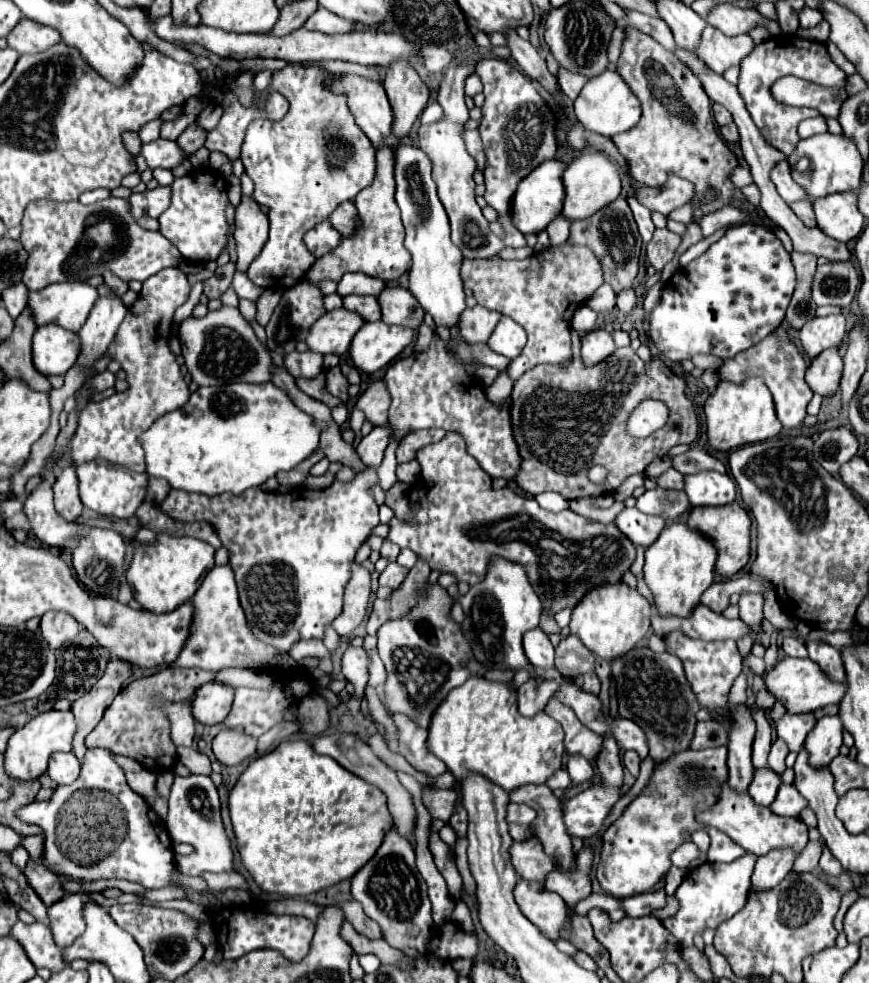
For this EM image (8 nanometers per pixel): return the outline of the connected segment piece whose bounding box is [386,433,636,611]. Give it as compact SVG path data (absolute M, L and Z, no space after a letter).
M446 433L438 443L426 445L416 451L416 459L420 463L421 477L426 483L418 483L410 489L410 503L414 507L414 521L402 523L400 519L390 521L390 539L400 545L400 549L410 547L422 557L432 569L442 573L452 573L458 581L466 581L468 585L476 585L486 577L490 555L500 555L504 559L516 561L526 567L530 583L538 593L542 607L560 611L564 607L574 609L578 601L592 589L592 585L600 585L602 581L614 583L620 581L622 575L630 569L634 561L636 547L628 537L624 537L614 523L602 525L598 521L586 519L570 509L562 513L552 513L542 509L536 499L520 497L510 487L492 489L492 479L478 465L478 461L466 451L466 443L458 433Z

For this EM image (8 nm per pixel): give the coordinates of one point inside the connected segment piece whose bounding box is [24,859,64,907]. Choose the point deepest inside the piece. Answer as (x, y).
(47, 885)

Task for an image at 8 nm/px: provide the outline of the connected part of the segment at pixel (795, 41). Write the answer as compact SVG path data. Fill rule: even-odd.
M778 35L774 39L768 39L742 59L740 63L740 83L738 91L746 103L746 109L750 111L756 127L760 129L762 137L776 149L780 149L784 155L790 155L798 143L796 127L802 119L820 115L816 109L808 107L790 107L774 101L770 87L772 83L782 75L796 75L800 79L818 83L818 85L830 85L830 87L844 87L846 85L846 73L842 75L842 69L830 59L826 45L810 39L802 39L798 35Z

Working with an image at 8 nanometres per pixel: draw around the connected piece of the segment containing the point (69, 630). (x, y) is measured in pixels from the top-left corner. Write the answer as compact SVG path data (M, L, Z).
M48 611L40 621L40 633L52 649L64 647L78 635L78 621L64 611Z

